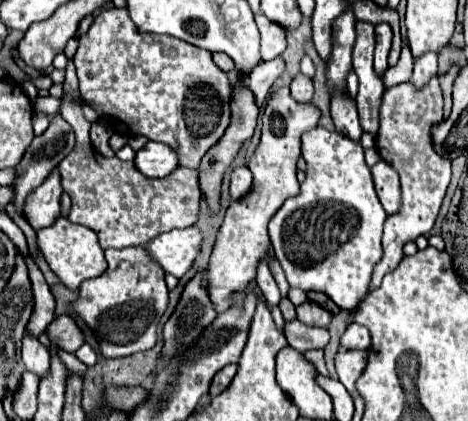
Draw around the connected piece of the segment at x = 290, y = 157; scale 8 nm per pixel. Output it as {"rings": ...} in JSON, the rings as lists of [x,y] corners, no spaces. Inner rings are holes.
{"rings":[[[281,87],[273,93],[263,113],[263,133],[261,141],[251,155],[247,167],[253,173],[253,187],[249,193],[227,207],[225,221],[217,233],[217,241],[207,267],[209,281],[209,297],[213,297],[213,305],[217,305],[217,313],[229,309],[229,293],[237,289],[245,289],[251,279],[255,279],[257,261],[269,249],[267,223],[271,215],[285,203],[285,199],[299,195],[297,181],[297,161],[301,157],[301,135],[313,127],[317,127],[321,111],[313,103],[297,103],[289,87]]]}

